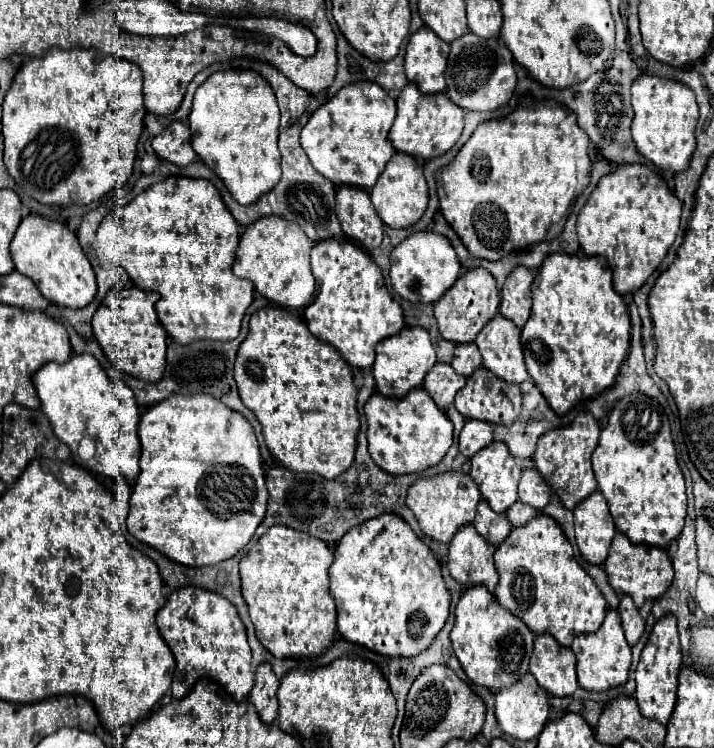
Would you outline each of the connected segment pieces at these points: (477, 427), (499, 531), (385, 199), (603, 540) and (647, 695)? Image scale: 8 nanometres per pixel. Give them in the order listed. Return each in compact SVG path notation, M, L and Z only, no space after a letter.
M468 419L462 427L460 437L458 437L460 453L464 457L472 457L476 451L490 445L492 441L494 441L492 439L492 425L486 421L478 421L478 419Z
M484 499L478 503L478 513L476 513L476 519L472 525L492 545L500 545L504 541L504 537L512 531L512 523L508 521L508 517L504 513L492 511L488 501L484 501Z
M394 153L394 157L388 161L384 173L378 177L376 185L370 189L370 201L380 215L380 219L392 227L402 229L414 225L426 211L428 205L428 185L422 173L422 167L416 163L414 157L406 153Z
M600 491L580 501L574 509L576 543L582 557L592 565L602 565L608 557L612 537L616 535L614 519Z
M666 615L654 625L650 639L642 651L640 663L636 667L634 699L638 701L638 707L644 717L656 719L658 723L664 723L664 725L668 723L676 703L676 685L678 685L680 665L682 665L682 653L680 653L680 639L678 639L678 621L674 615Z

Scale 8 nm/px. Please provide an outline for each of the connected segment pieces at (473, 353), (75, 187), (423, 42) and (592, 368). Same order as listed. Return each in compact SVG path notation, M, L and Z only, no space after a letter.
M466 343L466 345L456 345L456 353L454 353L454 361L452 367L456 369L456 373L460 375L472 375L478 367L482 365L480 353L476 343Z
M54 47L20 67L4 97L2 109L4 165L18 187L38 203L88 205L126 183L132 175L136 143L142 135L146 115L142 103L142 71L134 63L112 55L102 57L94 49L64 51Z
M418 29L406 47L404 69L410 83L416 83L422 93L440 93L444 89L444 71L450 45L432 29Z
M552 253L542 263L538 275L532 283L532 311L522 327L522 349L526 359L526 369L550 407L564 415L578 401L600 395L614 383L622 361L626 359L630 345L630 315L622 297L612 287L612 269L604 257L568 255Z

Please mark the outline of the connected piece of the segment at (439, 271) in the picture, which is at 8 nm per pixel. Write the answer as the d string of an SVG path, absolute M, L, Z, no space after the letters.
M416 231L390 253L390 279L394 291L406 301L436 303L458 279L460 261L446 237L434 231Z

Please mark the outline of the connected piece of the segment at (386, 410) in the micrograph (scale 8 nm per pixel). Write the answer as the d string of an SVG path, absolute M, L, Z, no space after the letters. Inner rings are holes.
M422 389L410 391L402 399L382 397L372 393L364 405L368 421L368 451L374 463L390 475L424 471L436 465L452 445L452 425L444 411L434 405L434 399Z

